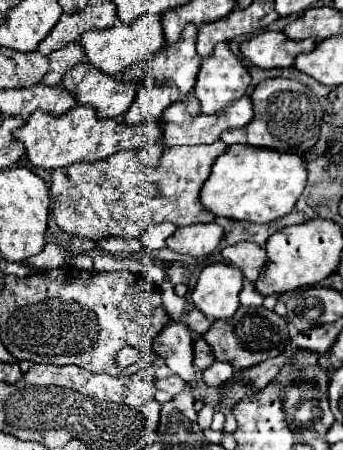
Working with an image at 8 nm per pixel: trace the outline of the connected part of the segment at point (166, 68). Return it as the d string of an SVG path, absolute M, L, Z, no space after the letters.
M187 23L181 31L177 43L167 45L147 57L145 61L135 63L123 73L125 81L137 81L141 77L157 79L157 83L173 83L185 95L193 89L193 81L197 79L197 69L201 67L201 57L197 55L197 25Z

